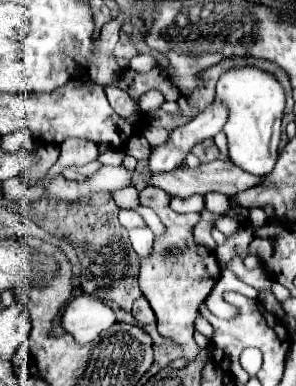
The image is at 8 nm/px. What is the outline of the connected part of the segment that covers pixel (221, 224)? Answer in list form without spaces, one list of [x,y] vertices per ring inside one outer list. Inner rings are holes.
[[[219,216],[215,220],[215,228],[219,228],[223,234],[233,234],[233,230],[237,230],[237,220],[229,216]]]

